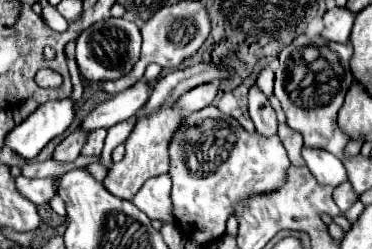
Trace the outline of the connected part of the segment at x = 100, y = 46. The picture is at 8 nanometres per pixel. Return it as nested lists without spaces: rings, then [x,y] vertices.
[[[111,17],[91,25],[77,37],[77,65],[87,81],[119,79],[125,73],[129,73],[133,65],[139,61],[139,49],[141,49],[139,27],[133,21]]]

